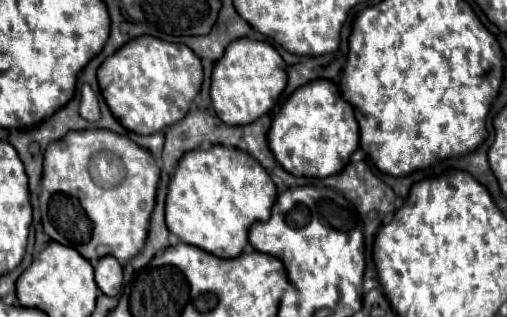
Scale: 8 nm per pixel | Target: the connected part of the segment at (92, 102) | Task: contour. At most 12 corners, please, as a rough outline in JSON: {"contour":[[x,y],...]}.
{"contour":[[88,84],[82,86],[80,116],[88,122],[100,120],[98,98]]}

